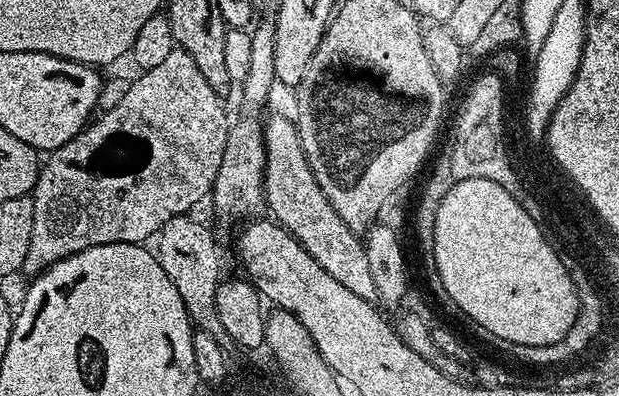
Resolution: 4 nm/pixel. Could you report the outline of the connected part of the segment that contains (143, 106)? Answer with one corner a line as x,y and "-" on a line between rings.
176,47
171,51
171,55
167,55
167,59
163,59
163,63
159,63
159,67
151,67
148,71
142,72
140,76
141,78
137,77
131,81
130,90
127,91
127,95
123,96
118,106
104,110
96,119
90,120
84,131
75,135
75,139
63,143
63,147
52,150
46,156
49,157
46,161
44,158
37,174
37,185
31,194
34,205
34,223
32,224
31,243
23,268
25,273
29,272
29,275
42,273
44,269
48,269
49,266
54,265
57,261
62,261
65,257
75,255
79,251
87,251
87,247
103,247
107,243
140,245
148,242
148,237
149,240
156,238
157,232
167,223
171,223
171,219
186,216
204,197
206,200
212,194
215,175
219,175
219,163
223,159
223,151
227,148
227,135
231,124
230,114
225,114
225,109
221,106
222,94
216,93
211,87
211,83
207,83
207,79
203,79
203,74
199,71
195,59
191,59
191,55
187,55
187,51

